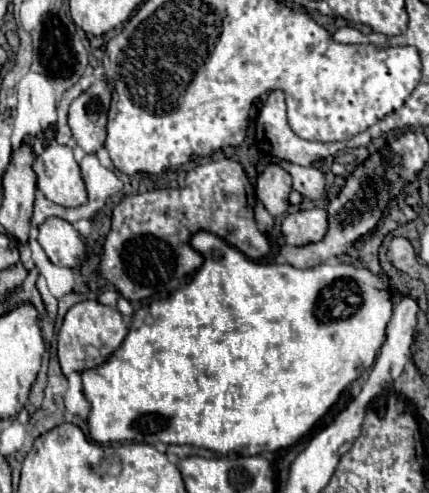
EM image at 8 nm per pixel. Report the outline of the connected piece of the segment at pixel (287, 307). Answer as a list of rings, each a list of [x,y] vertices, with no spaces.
[[[196,232],[190,240],[190,244],[204,256],[204,264],[194,274],[192,282],[186,288],[178,288],[172,292],[166,300],[154,300],[148,308],[138,310],[134,316],[134,324],[124,338],[122,346],[100,366],[84,370],[82,372],[82,384],[84,394],[92,404],[88,426],[90,436],[100,442],[146,442],[146,444],[190,444],[208,448],[218,454],[240,454],[240,456],[256,456],[266,450],[280,450],[296,444],[312,426],[316,420],[320,420],[328,408],[338,400],[342,390],[346,390],[362,372],[366,372],[372,362],[376,360],[384,340],[386,340],[386,326],[392,316],[392,298],[388,282],[370,272],[368,268],[354,266],[340,262],[336,266],[320,264],[314,268],[294,268],[290,264],[260,264],[250,258],[246,258],[240,250],[218,238],[210,232]]]

